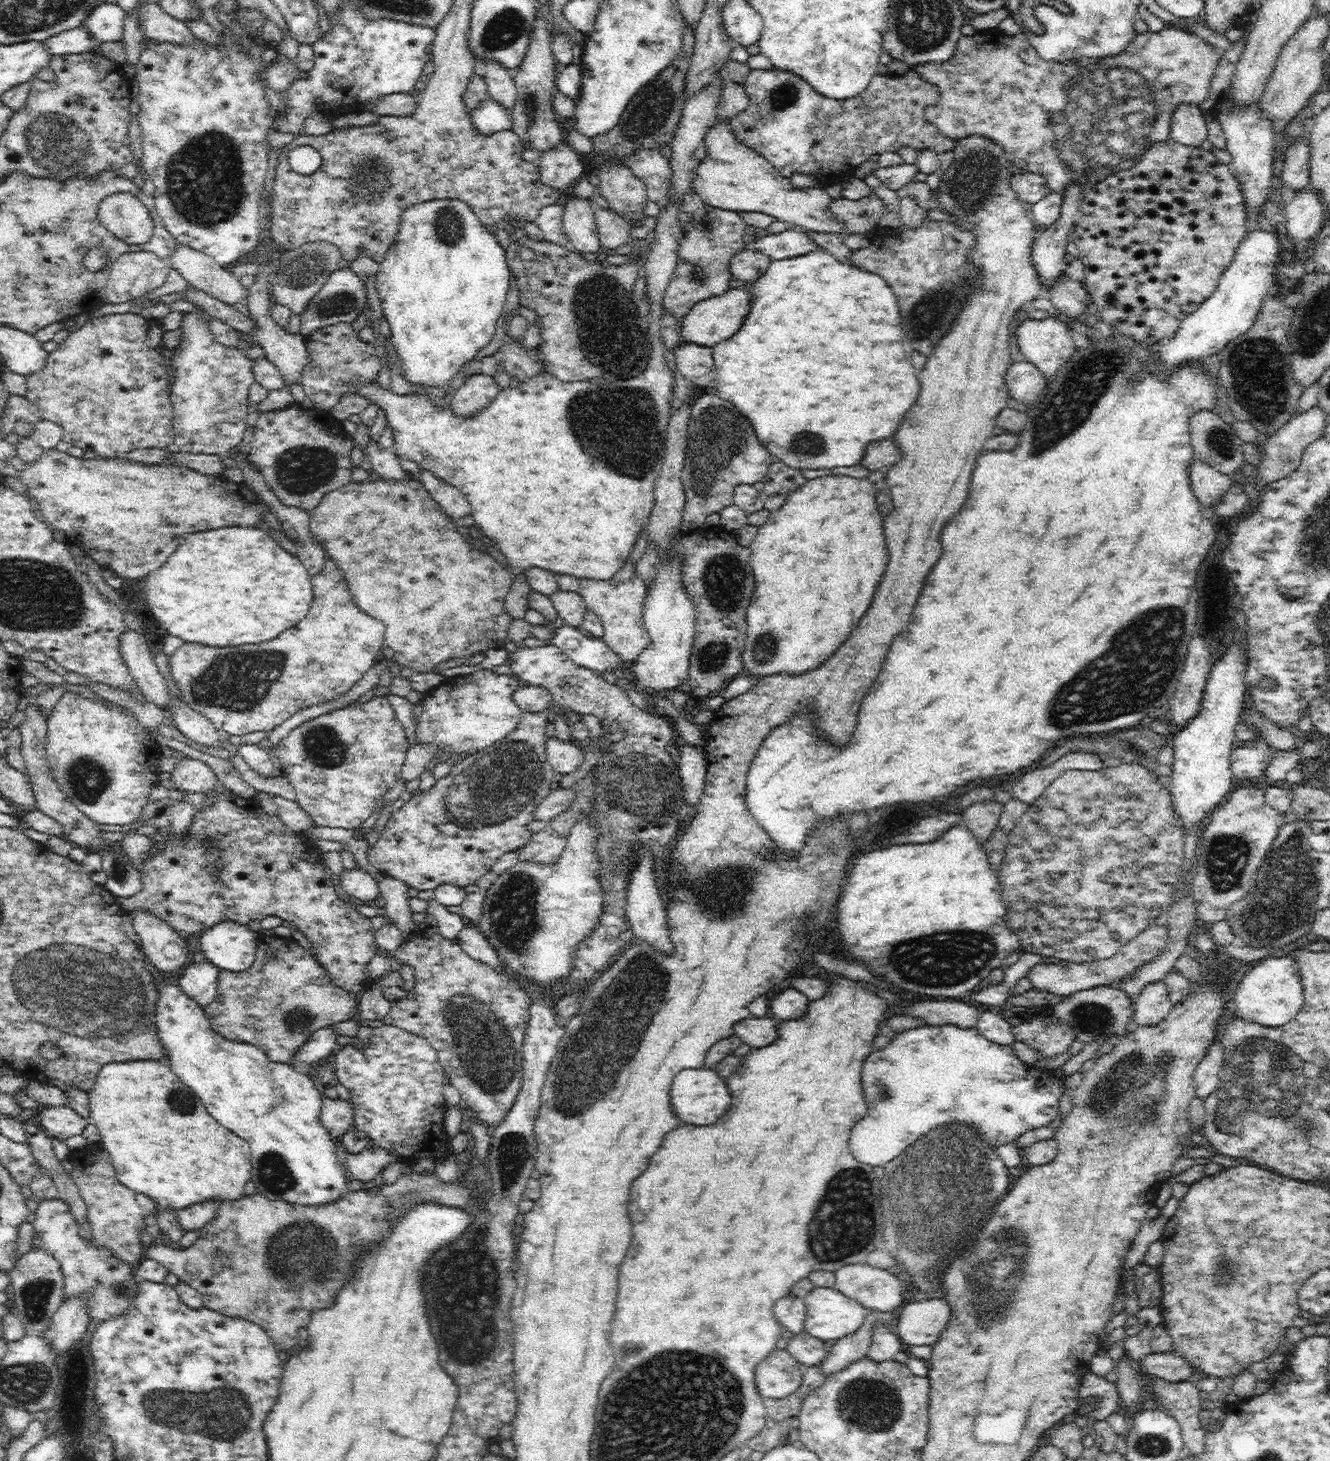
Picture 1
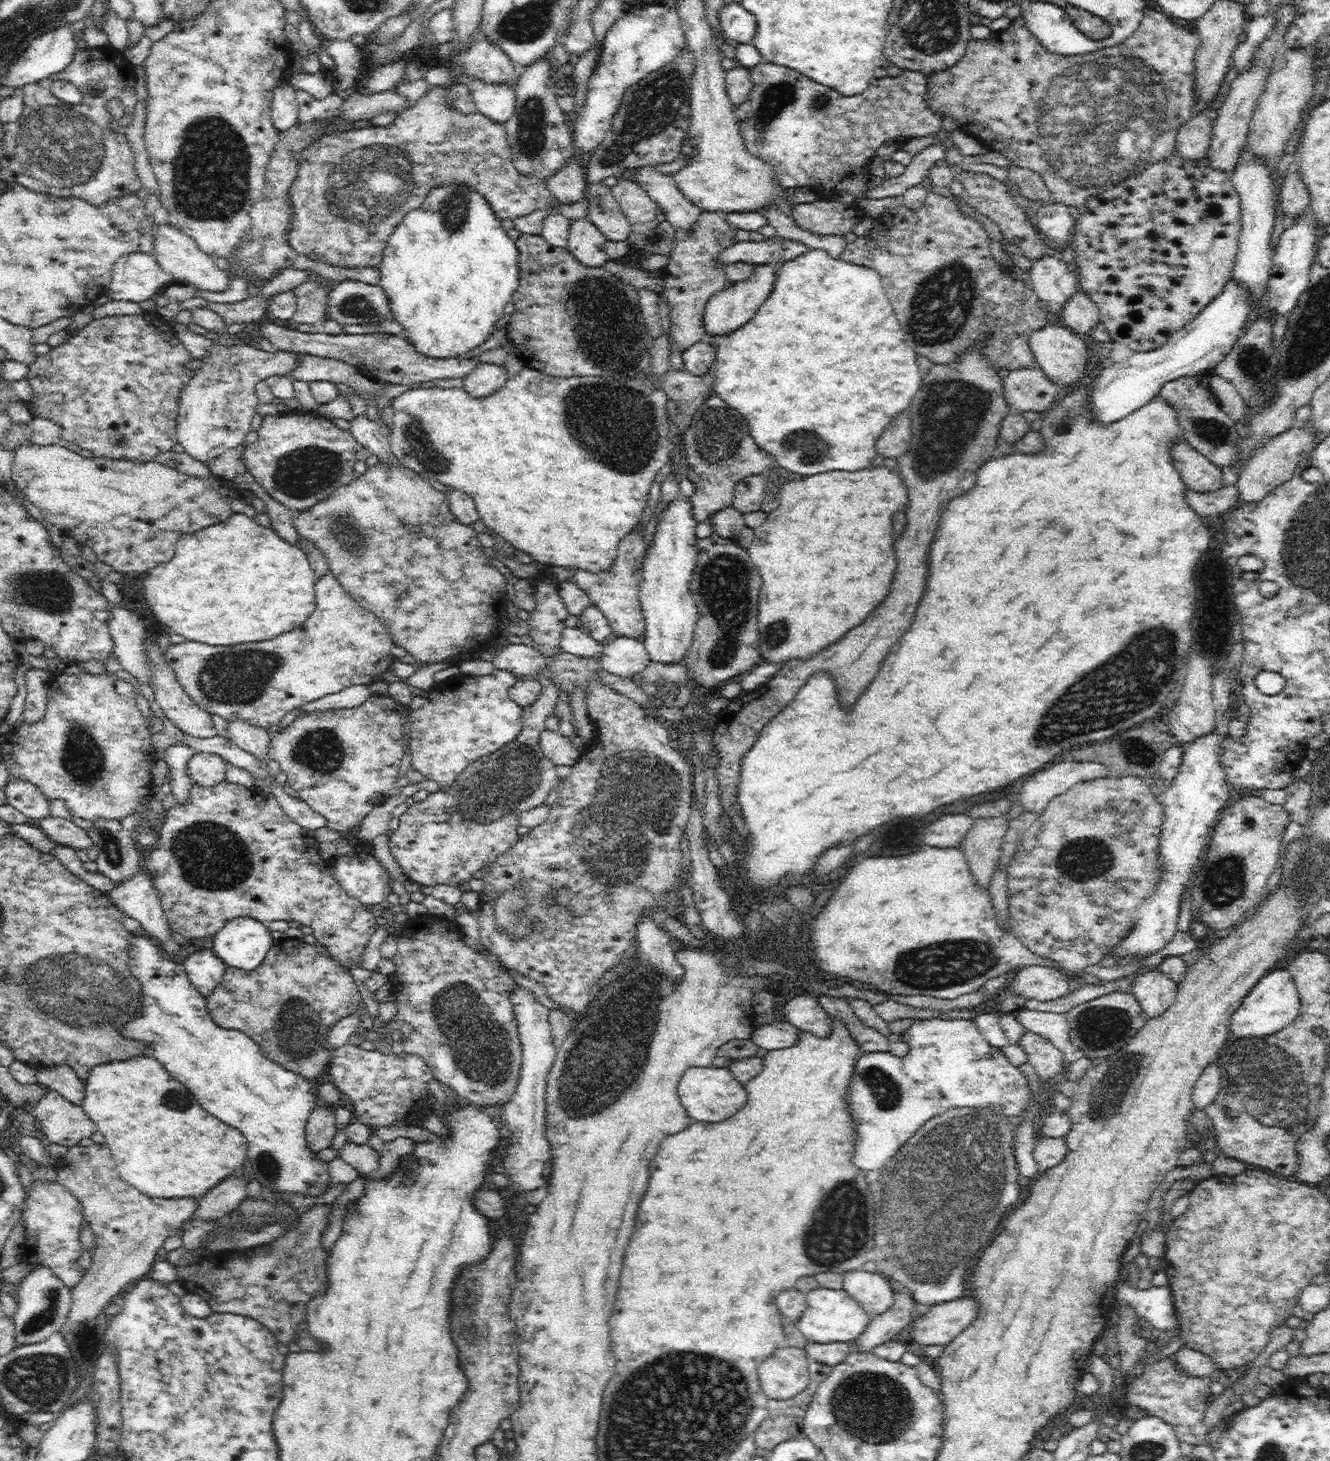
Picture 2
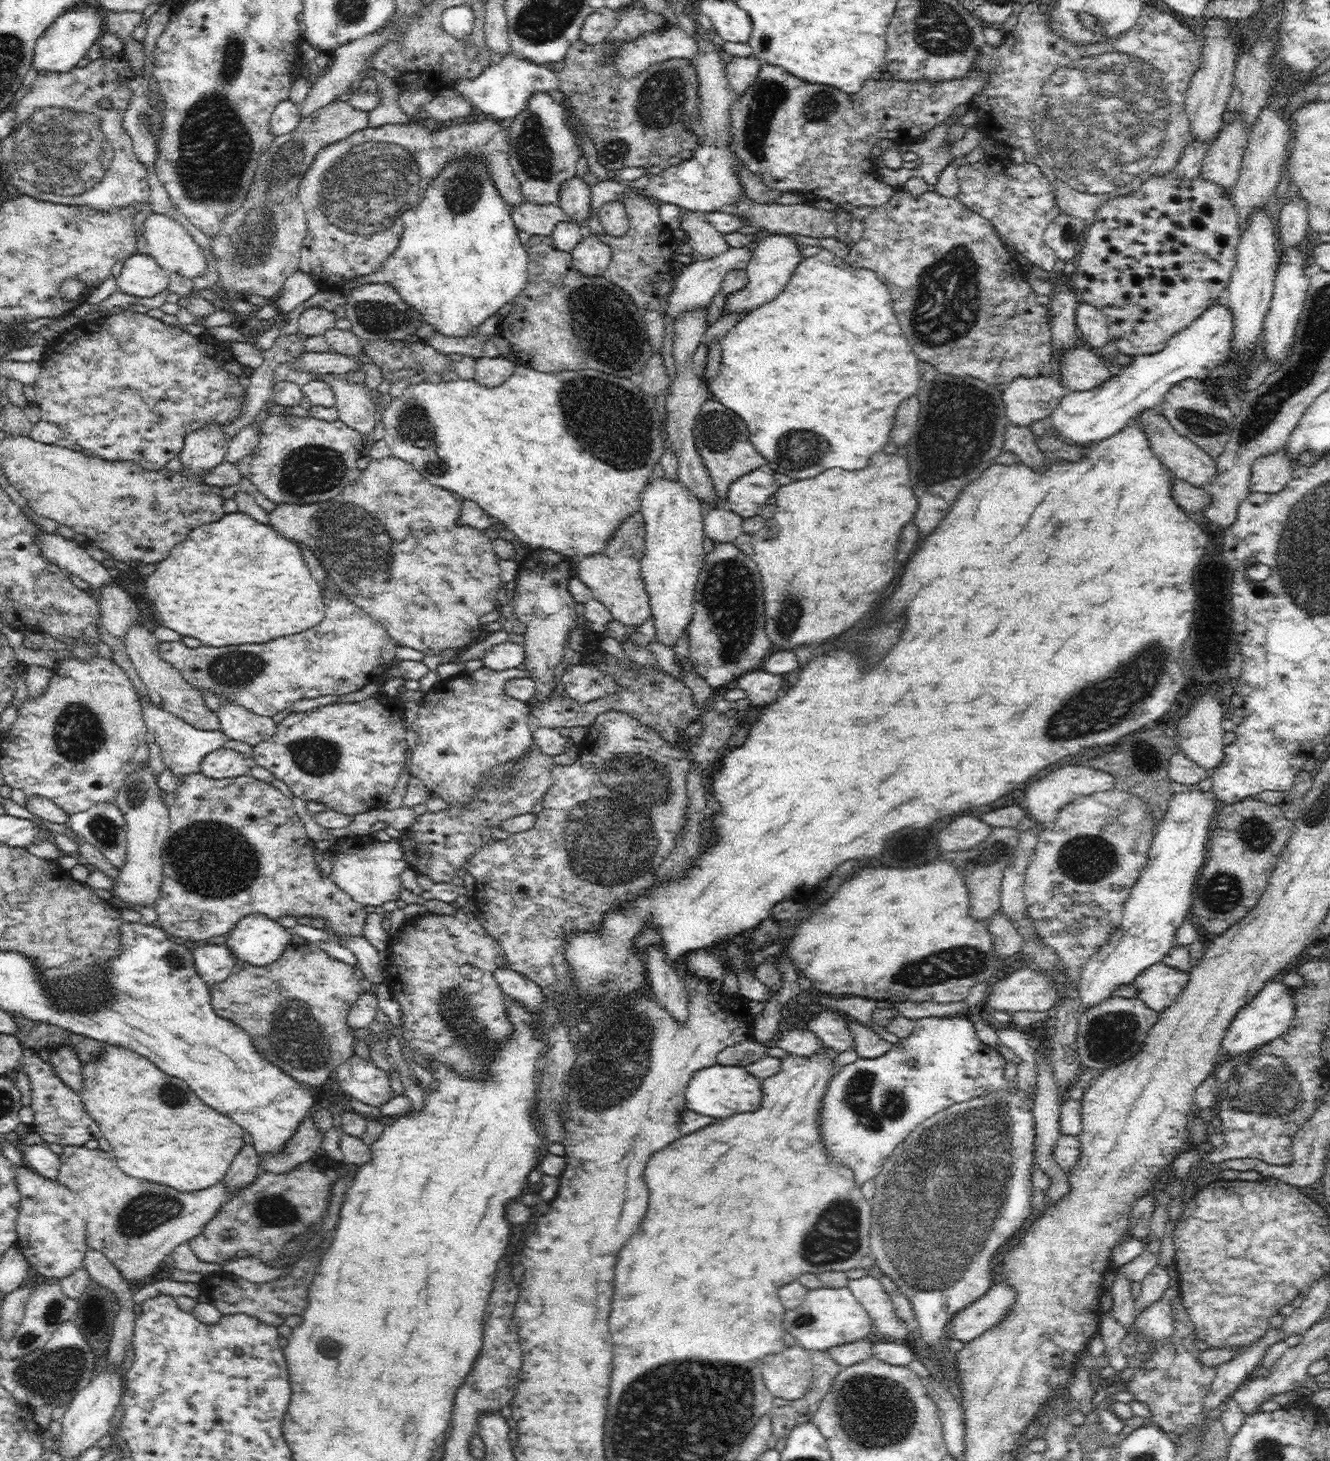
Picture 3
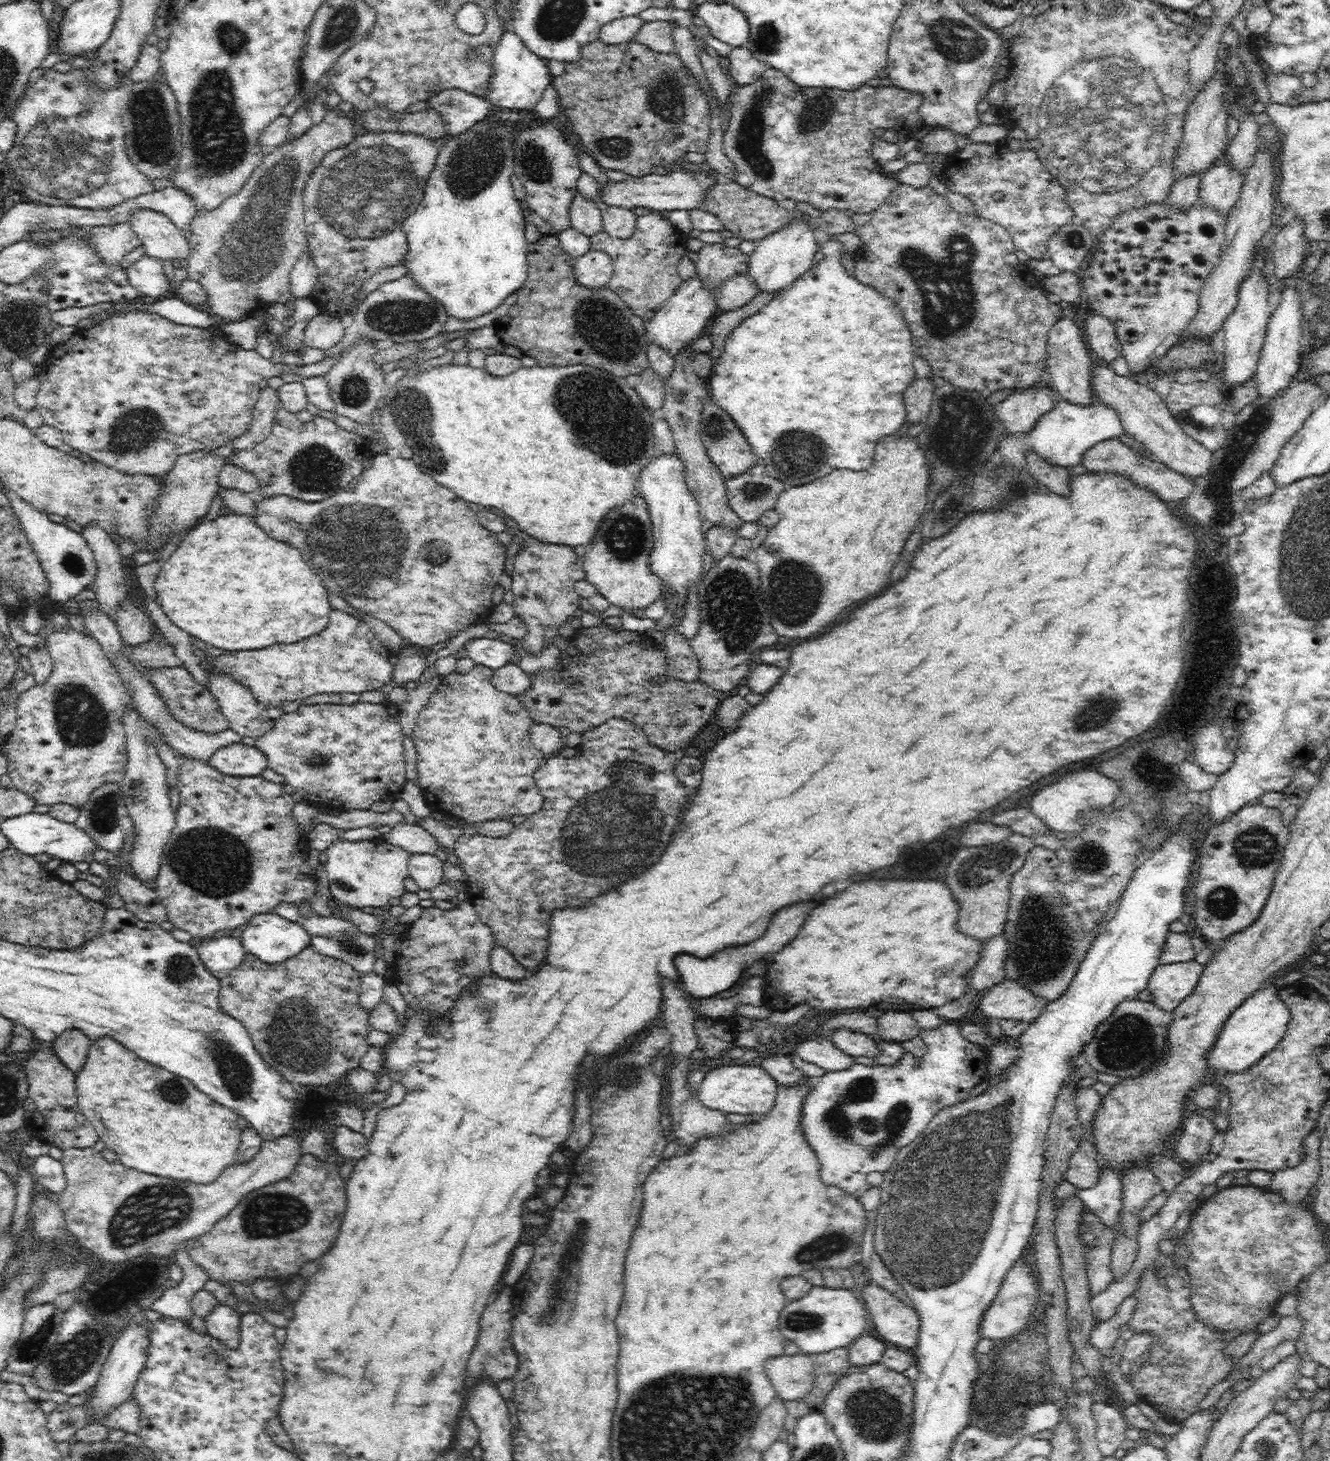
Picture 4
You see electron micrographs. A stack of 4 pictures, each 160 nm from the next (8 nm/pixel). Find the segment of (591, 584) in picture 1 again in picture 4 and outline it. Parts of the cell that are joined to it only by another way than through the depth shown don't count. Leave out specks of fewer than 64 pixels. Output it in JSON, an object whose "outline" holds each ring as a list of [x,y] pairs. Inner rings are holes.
{"outline":[[[640,492],[622,506],[615,506],[600,521],[598,534],[588,546],[581,560],[584,563],[585,579],[604,595],[610,604],[632,614],[635,608],[645,610],[662,593],[662,579],[650,571],[650,553],[654,548],[652,521],[646,500]]]}

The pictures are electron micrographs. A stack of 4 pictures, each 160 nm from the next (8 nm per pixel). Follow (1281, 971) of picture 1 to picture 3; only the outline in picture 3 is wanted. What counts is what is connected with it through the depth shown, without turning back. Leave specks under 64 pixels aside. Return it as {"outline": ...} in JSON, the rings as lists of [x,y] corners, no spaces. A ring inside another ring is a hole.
{"outline":[[[1280,981],[1266,982],[1262,990],[1234,1015],[1221,1042],[1223,1054],[1230,1054],[1232,1058],[1236,1058],[1248,1050],[1260,1048],[1272,1042],[1274,1038],[1282,1036],[1294,1020],[1295,1008],[1290,987]]]}

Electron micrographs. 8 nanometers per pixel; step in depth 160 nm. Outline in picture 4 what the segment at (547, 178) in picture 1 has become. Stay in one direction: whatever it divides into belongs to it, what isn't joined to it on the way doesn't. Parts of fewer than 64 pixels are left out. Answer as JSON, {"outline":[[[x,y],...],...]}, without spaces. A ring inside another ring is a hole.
{"outline":[[[576,192],[569,211],[571,226],[589,237],[592,234],[604,232],[602,228],[603,215],[599,208],[601,205],[592,200],[586,200],[579,192]]]}

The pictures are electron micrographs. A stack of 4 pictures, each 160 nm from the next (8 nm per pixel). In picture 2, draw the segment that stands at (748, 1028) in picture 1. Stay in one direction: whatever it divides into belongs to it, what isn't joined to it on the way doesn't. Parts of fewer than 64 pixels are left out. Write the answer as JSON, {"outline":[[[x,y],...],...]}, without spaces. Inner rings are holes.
{"outline":[[[771,1019],[764,1026],[754,1026],[750,1038],[760,1048],[778,1050],[790,1048],[792,1044],[796,1044],[799,1033],[800,1029],[790,1024],[787,1020]]]}

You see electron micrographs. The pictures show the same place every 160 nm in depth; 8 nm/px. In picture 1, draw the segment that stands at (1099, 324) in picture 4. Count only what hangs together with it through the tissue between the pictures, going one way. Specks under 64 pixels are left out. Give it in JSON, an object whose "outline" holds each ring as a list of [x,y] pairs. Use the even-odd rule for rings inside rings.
{"outline":[[[1065,276],[1048,288],[1048,299],[1053,306],[1070,318],[1083,320],[1086,306],[1091,302],[1089,292],[1082,282]]]}

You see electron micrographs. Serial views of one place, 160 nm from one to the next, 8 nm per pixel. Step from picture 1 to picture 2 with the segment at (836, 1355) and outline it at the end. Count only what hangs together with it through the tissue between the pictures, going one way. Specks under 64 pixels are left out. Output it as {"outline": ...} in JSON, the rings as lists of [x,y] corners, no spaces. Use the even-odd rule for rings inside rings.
{"outline":[[[898,1290],[894,1295],[894,1302],[890,1309],[882,1314],[871,1317],[864,1332],[853,1341],[855,1350],[860,1352],[872,1352],[875,1346],[884,1344],[892,1336],[900,1334],[906,1326],[914,1323],[914,1306],[916,1301],[908,1290]]]}

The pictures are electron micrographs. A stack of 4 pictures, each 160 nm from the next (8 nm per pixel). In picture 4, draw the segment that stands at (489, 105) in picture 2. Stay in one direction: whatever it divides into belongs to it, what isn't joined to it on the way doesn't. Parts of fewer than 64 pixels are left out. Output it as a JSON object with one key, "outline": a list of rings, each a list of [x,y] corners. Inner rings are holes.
{"outline":[[[510,29],[505,31],[498,42],[492,60],[492,69],[494,69],[494,74],[490,76],[488,92],[482,97],[488,99],[499,110],[504,108],[518,111],[533,109],[554,77],[550,74],[546,59],[530,52],[526,48],[526,43]]]}

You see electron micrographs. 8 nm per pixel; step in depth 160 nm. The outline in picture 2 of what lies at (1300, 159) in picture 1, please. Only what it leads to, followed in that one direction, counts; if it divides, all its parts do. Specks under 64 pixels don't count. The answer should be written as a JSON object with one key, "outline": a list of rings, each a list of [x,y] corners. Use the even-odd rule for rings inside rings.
{"outline":[[[1298,172],[1287,175],[1280,190],[1278,202],[1282,206],[1282,212],[1290,218],[1302,217],[1311,205],[1309,190],[1300,176],[1302,175]]]}

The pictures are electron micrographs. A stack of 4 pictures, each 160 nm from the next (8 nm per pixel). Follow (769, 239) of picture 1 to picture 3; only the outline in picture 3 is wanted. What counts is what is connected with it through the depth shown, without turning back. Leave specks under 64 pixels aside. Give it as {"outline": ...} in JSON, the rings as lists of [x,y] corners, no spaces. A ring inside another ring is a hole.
{"outline":[[[746,246],[740,248],[729,247],[726,252],[714,256],[714,258],[702,257],[700,260],[685,265],[677,278],[676,287],[673,288],[667,303],[662,307],[662,315],[678,318],[678,314],[682,314],[686,310],[709,308],[712,298],[720,292],[726,274],[731,270],[745,269],[750,262],[751,252]]]}

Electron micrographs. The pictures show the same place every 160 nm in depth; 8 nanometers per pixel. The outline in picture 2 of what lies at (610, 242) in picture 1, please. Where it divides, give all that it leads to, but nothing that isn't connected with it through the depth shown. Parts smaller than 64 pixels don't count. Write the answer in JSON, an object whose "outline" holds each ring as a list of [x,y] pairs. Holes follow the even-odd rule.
{"outline":[[[602,183],[588,185],[584,200],[589,203],[589,220],[608,240],[627,240],[631,231],[630,219],[624,215],[610,187]]]}

